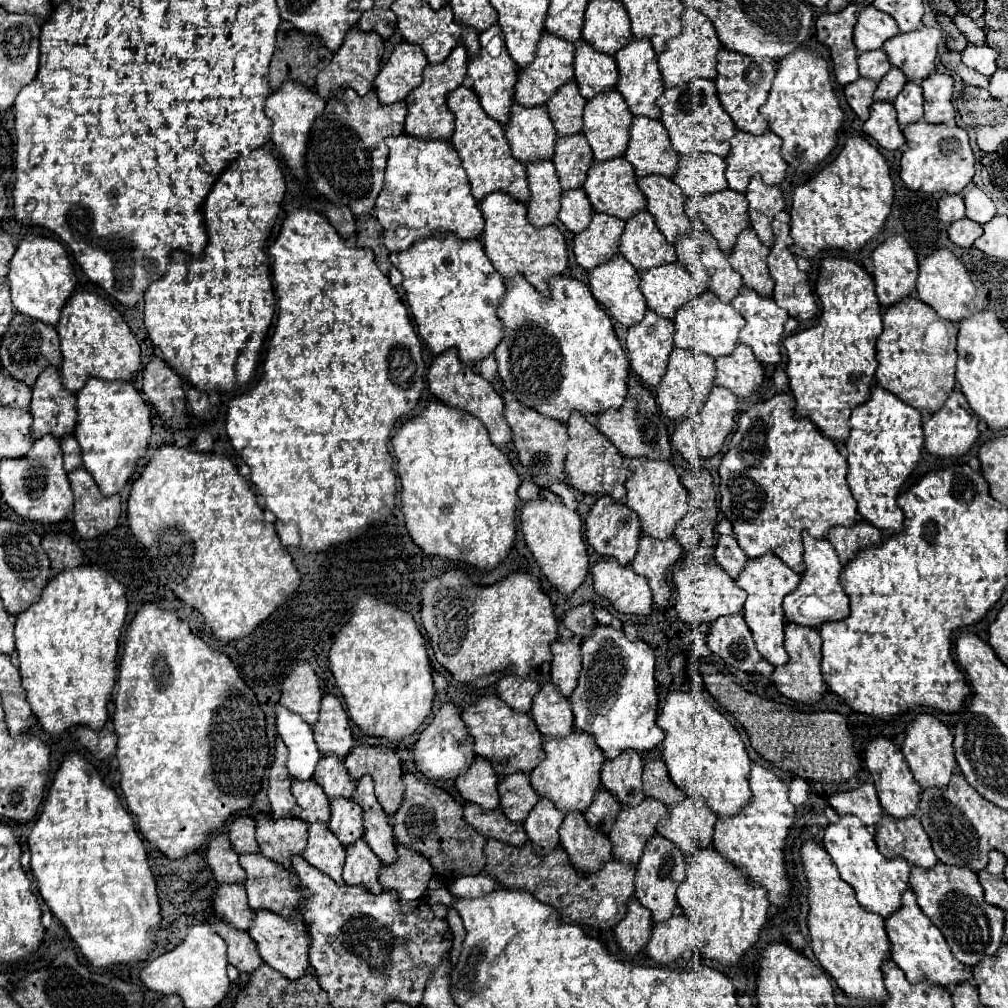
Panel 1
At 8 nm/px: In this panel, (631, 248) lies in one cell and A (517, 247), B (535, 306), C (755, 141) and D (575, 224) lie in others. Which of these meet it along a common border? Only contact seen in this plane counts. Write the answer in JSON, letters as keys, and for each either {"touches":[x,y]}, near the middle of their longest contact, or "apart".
{"A":"apart","B":"apart","C":"apart","D":"apart"}

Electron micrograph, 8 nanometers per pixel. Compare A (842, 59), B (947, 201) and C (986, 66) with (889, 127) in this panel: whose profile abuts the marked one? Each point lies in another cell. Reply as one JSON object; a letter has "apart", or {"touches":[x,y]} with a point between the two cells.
{"A":"apart","B":"apart","C":"apart"}

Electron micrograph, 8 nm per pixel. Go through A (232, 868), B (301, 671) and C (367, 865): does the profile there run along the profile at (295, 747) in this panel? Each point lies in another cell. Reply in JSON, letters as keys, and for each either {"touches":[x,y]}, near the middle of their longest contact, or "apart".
{"A":"apart","B":{"touches":[295,712]},"C":"apart"}

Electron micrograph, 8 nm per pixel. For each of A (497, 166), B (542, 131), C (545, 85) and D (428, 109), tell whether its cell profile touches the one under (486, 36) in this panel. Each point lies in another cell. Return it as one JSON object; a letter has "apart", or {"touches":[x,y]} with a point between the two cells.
{"A":{"touches":[481,105]},"B":{"touches":[509,112]},"C":{"touches":[515,85]},"D":{"touches":[466,69]}}

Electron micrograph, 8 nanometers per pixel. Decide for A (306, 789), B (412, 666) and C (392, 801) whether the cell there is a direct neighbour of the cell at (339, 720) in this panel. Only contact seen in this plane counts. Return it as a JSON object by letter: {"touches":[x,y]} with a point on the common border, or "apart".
{"A":"apart","B":{"touches":[346,711]},"C":{"touches":[349,751]}}

